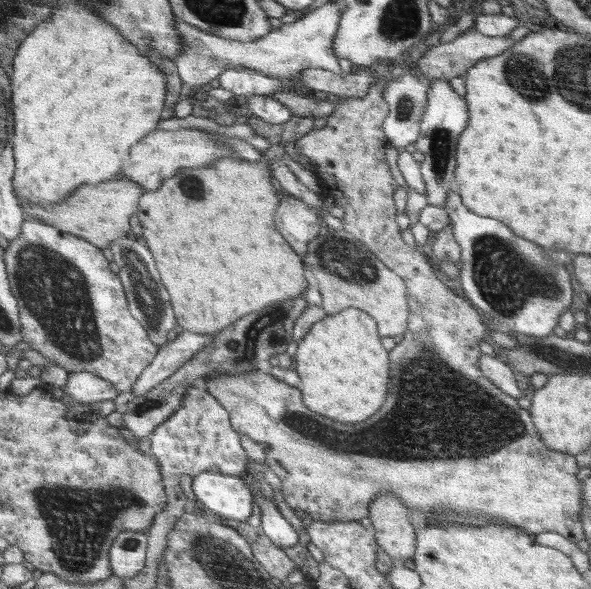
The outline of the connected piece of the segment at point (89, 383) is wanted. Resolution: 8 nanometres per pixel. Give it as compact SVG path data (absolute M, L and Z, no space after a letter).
M92 372L69 373L67 383L59 392L65 392L71 398L87 403L113 401L119 394L111 381L103 380L103 377Z

